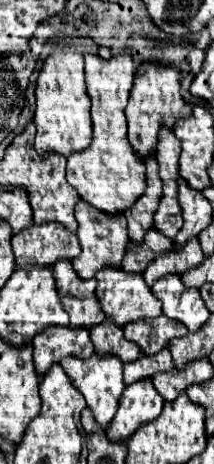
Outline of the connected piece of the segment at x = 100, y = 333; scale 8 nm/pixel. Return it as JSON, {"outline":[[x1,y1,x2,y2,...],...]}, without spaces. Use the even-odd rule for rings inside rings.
{"outline":[[106,319,104,323,96,325,90,329,90,339,94,343,96,353,104,355,104,353,114,353,118,355,124,363,126,361,134,361,140,357,140,347,136,347,136,343,124,339,124,333,120,327,116,327,116,323,112,323,112,319]]}

